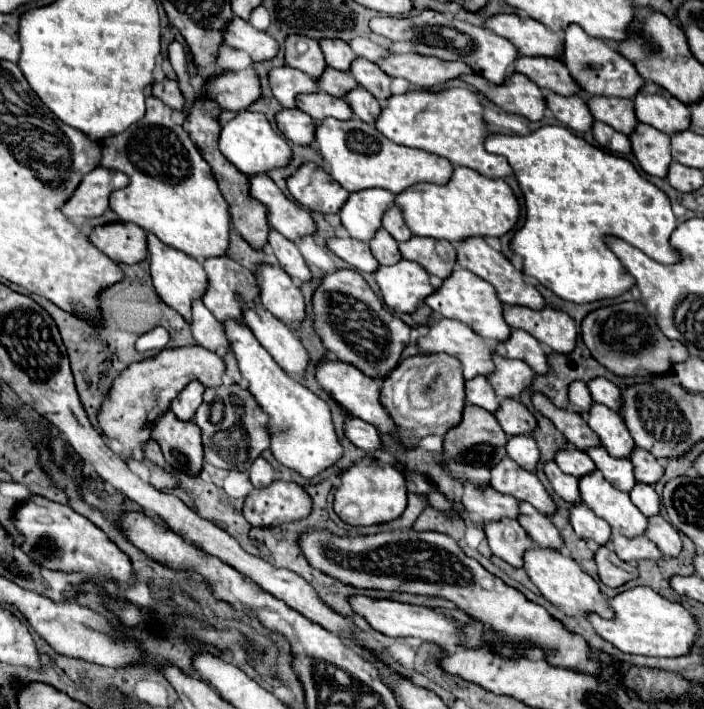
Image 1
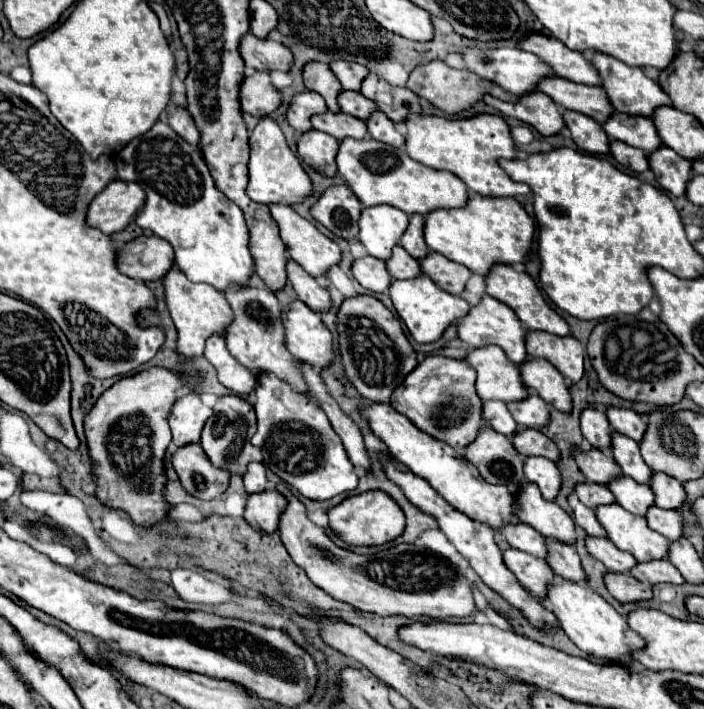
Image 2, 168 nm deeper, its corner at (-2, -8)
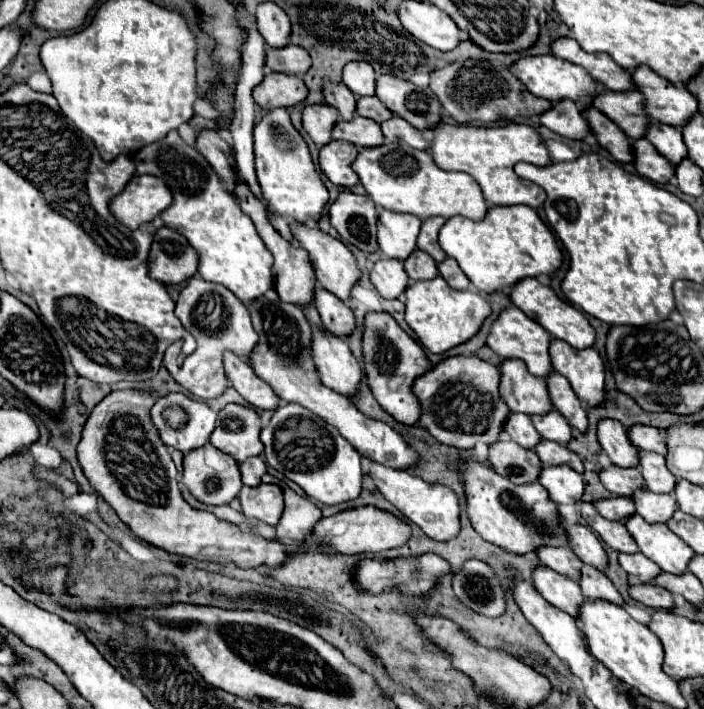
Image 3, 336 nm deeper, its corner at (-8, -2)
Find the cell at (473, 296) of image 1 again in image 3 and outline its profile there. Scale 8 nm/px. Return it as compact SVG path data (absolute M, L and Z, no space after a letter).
M509 307L505 309L499 319L493 323L491 333L487 337L487 345L501 357L501 359L521 359L525 361L527 369L531 375L547 379L553 373L551 357L549 357L549 343L551 343L551 333L545 331L537 321L529 319L519 307Z

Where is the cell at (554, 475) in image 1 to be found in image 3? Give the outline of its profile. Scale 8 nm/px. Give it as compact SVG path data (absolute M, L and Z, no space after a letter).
M581 503L581 515L585 519L585 523L599 533L599 537L615 551L619 553L637 553L639 547L635 543L635 539L629 535L627 527L623 523L611 523L607 519L603 519L597 509L591 503Z

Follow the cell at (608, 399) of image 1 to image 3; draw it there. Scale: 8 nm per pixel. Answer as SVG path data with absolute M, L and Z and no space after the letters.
M639 425L639 427L631 427L629 431L629 439L637 449L643 451L653 451L659 455L667 455L667 437L661 435L659 429L655 427L647 427L647 425Z

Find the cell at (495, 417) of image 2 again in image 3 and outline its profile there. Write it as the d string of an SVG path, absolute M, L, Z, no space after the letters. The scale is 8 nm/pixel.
M511 413L507 423L505 423L505 433L515 441L519 443L521 447L525 449L535 449L537 443L541 443L541 435L535 431L533 423L531 423L531 417L527 415L515 415Z

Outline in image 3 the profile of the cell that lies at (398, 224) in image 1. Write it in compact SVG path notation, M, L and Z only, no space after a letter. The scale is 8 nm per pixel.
M443 217L427 219L427 221L423 221L421 233L419 233L419 249L423 249L425 253L429 253L437 263L441 263L441 261L447 257L445 251L439 247L439 241L437 241L439 229L441 229L443 225L445 225L445 219L443 219Z

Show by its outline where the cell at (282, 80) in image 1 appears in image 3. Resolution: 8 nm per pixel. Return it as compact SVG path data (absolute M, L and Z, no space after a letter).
M315 105L315 107L303 109L303 127L319 147L325 147L327 143L331 143L331 129L337 121L339 121L339 115L335 107Z

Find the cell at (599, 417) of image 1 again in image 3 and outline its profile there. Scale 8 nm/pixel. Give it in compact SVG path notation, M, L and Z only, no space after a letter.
M639 451L639 457L639 469L643 473L647 487L653 493L673 493L677 477L667 469L665 457L655 455L651 451Z

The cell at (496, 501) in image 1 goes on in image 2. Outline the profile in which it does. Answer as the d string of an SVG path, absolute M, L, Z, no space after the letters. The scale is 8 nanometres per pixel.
M509 523L509 525L503 525L499 529L495 529L511 547L515 549L521 549L521 551L527 551L535 557L545 557L547 553L547 547L545 547L545 539L541 533L537 533L531 525L525 525L525 523Z

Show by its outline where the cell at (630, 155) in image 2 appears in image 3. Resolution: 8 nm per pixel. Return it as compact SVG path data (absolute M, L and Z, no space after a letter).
M637 139L633 147L637 173L659 185L669 183L669 179L675 175L675 167L667 163L667 159L663 159L663 155L647 139Z

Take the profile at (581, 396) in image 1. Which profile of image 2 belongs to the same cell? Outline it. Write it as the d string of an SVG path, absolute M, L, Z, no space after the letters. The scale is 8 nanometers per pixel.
M583 409L581 411L581 433L597 449L611 445L611 425L601 409Z

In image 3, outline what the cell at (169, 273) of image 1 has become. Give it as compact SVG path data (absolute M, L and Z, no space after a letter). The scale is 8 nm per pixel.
M193 277L187 281L185 289L181 291L181 295L177 299L175 315L181 319L183 327L195 337L197 349L191 357L187 357L179 365L177 355L181 351L183 341L177 341L165 351L163 365L167 367L171 377L181 387L191 391L195 397L201 397L201 399L221 397L225 393L225 389L229 387L229 381L227 381L227 375L223 369L223 353L231 351L233 355L237 355L241 359L249 359L253 353L253 347L257 343L257 333L251 325L247 307L243 303L239 303L239 299L227 287L203 281L201 277Z

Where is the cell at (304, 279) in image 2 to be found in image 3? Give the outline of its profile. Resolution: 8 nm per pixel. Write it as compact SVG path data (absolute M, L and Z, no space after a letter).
M315 291L315 307L323 319L325 331L329 331L331 335L349 337L355 331L353 311L341 299L335 299L335 295L331 295L329 291Z

